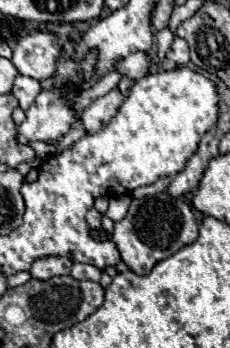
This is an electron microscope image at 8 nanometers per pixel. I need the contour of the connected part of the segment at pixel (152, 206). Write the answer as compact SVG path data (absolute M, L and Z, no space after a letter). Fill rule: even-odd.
M162 192L142 200L132 200L126 218L114 224L112 238L128 268L138 276L146 276L154 264L192 244L198 238L198 224L192 208L184 202L184 198L174 198L168 192Z

